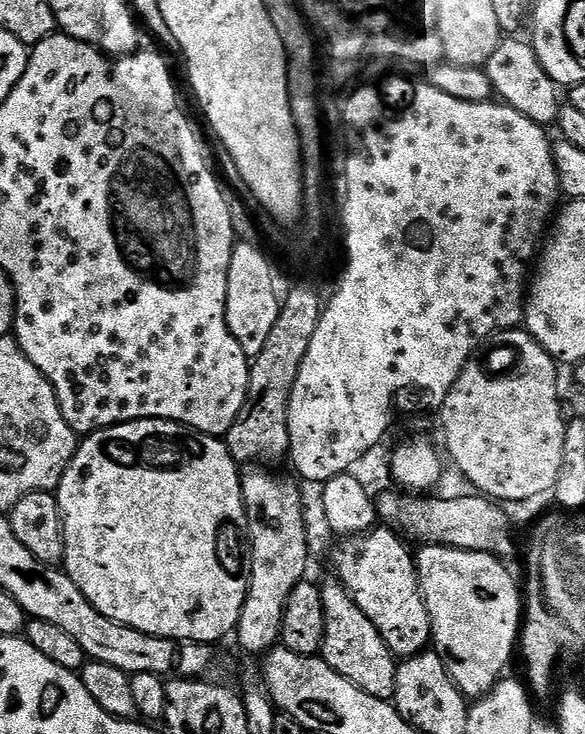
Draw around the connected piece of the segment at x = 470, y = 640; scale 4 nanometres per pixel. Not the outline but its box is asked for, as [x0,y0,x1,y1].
[415,544,522,698]

